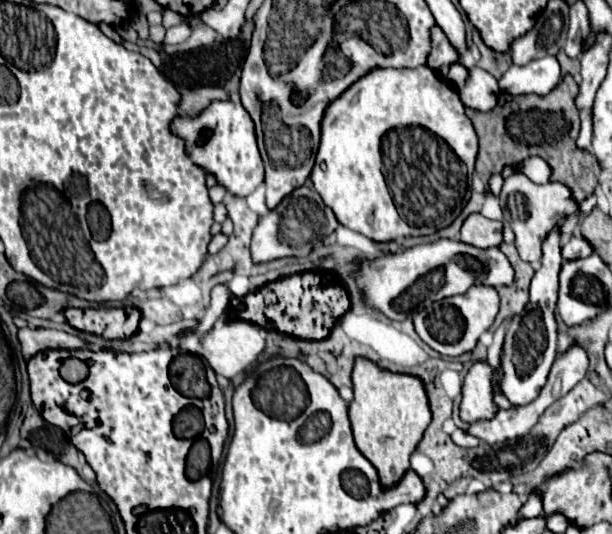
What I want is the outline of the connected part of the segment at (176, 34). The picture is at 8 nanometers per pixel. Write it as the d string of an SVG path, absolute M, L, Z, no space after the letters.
M179 24L179 26L173 26L173 28L167 30L163 44L179 44L179 42L185 42L189 36L191 36L189 26L187 24Z

